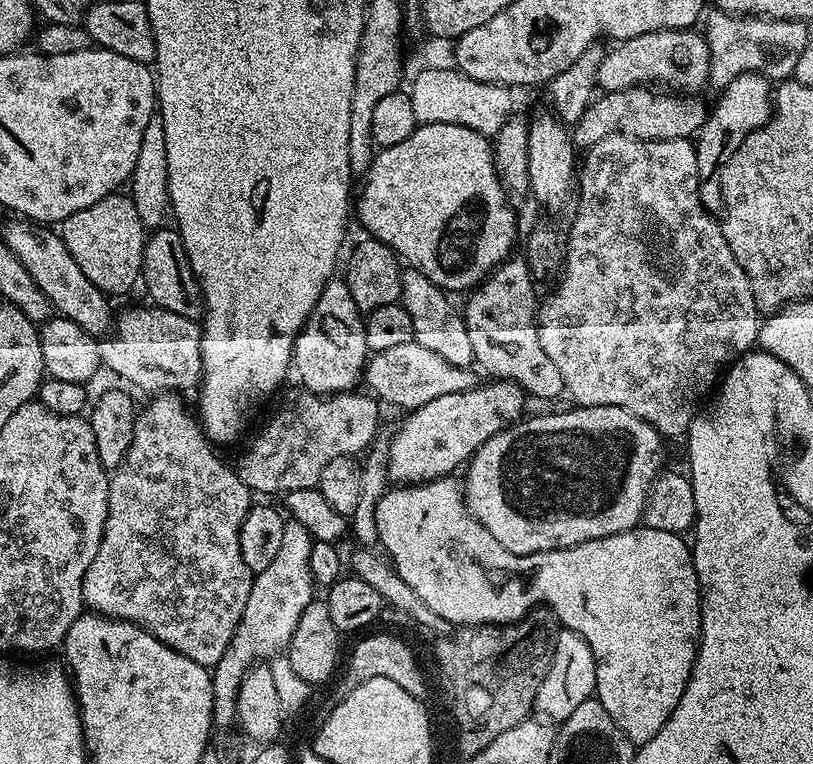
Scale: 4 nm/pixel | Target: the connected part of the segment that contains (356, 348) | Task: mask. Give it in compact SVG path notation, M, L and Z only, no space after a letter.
M342 278L329 280L328 285L318 294L318 302L314 302L314 310L308 315L304 329L296 335L296 345L292 348L294 372L300 375L305 389L315 396L335 396L337 392L353 391L361 383L364 365L368 363L370 353L366 346L366 330L364 316L354 306L354 298L350 294L350 286Z

